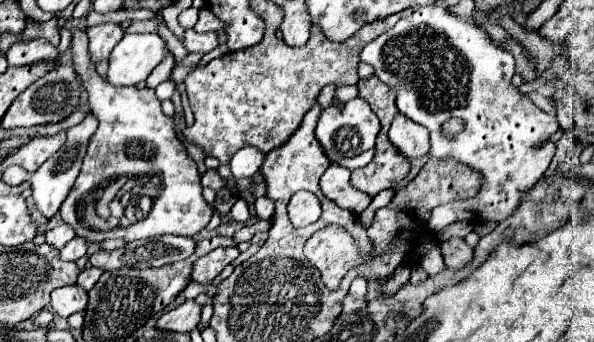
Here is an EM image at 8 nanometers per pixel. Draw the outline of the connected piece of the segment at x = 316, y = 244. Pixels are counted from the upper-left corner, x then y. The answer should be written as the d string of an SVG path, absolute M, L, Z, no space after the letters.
M327 225L313 233L305 243L305 257L321 271L329 289L337 289L341 277L363 259L355 239L339 225Z

